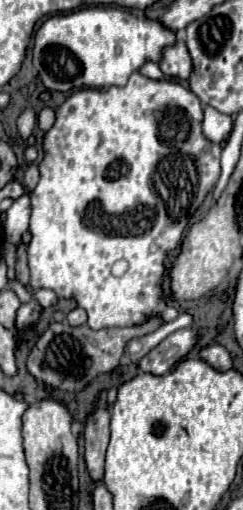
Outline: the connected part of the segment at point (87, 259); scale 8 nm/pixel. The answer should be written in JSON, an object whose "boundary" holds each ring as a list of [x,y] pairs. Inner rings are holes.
{"boundary":[[[133,72],[127,86],[117,88],[117,86],[109,86],[107,90],[97,90],[97,88],[83,88],[73,92],[57,110],[55,110],[55,124],[51,130],[45,132],[43,136],[43,160],[39,162],[39,182],[35,186],[35,192],[31,192],[31,224],[29,230],[33,234],[31,244],[29,244],[29,268],[31,268],[31,288],[47,288],[53,290],[57,296],[63,298],[75,298],[77,306],[85,308],[87,316],[89,316],[89,328],[93,330],[101,330],[101,328],[109,328],[109,326],[131,326],[131,324],[139,324],[143,322],[147,316],[151,314],[159,314],[165,322],[171,322],[179,316],[179,312],[167,304],[163,304],[161,300],[161,276],[165,272],[163,262],[165,256],[179,246],[185,228],[189,226],[189,218],[197,212],[197,208],[201,206],[203,198],[207,196],[207,192],[211,190],[211,186],[219,180],[219,160],[221,160],[221,144],[211,144],[211,140],[207,140],[203,136],[201,130],[203,124],[203,108],[199,98],[185,86],[181,86],[175,80],[153,80],[143,76],[141,72]],[[117,260],[125,260],[129,264],[127,272],[123,276],[113,276],[111,274],[111,266]]]}

